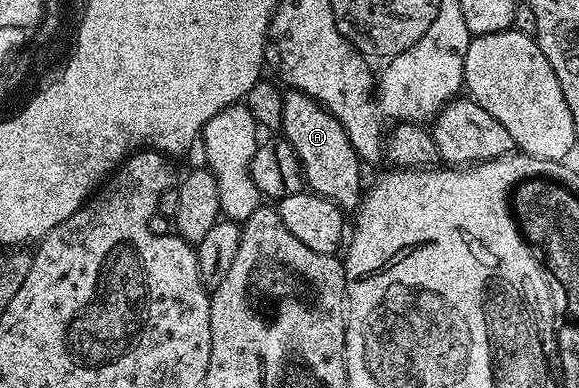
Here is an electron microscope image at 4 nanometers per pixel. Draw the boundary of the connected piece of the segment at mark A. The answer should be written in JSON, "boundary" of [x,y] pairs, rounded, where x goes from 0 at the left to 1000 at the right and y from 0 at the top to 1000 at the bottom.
{"boundary":[[[494,232],[487,237],[485,348],[511,387],[511,407],[522,430],[527,482],[546,503],[570,513],[592,541],[617,539],[627,503],[627,415],[618,410],[615,387],[587,314],[553,263],[532,242]]]}

